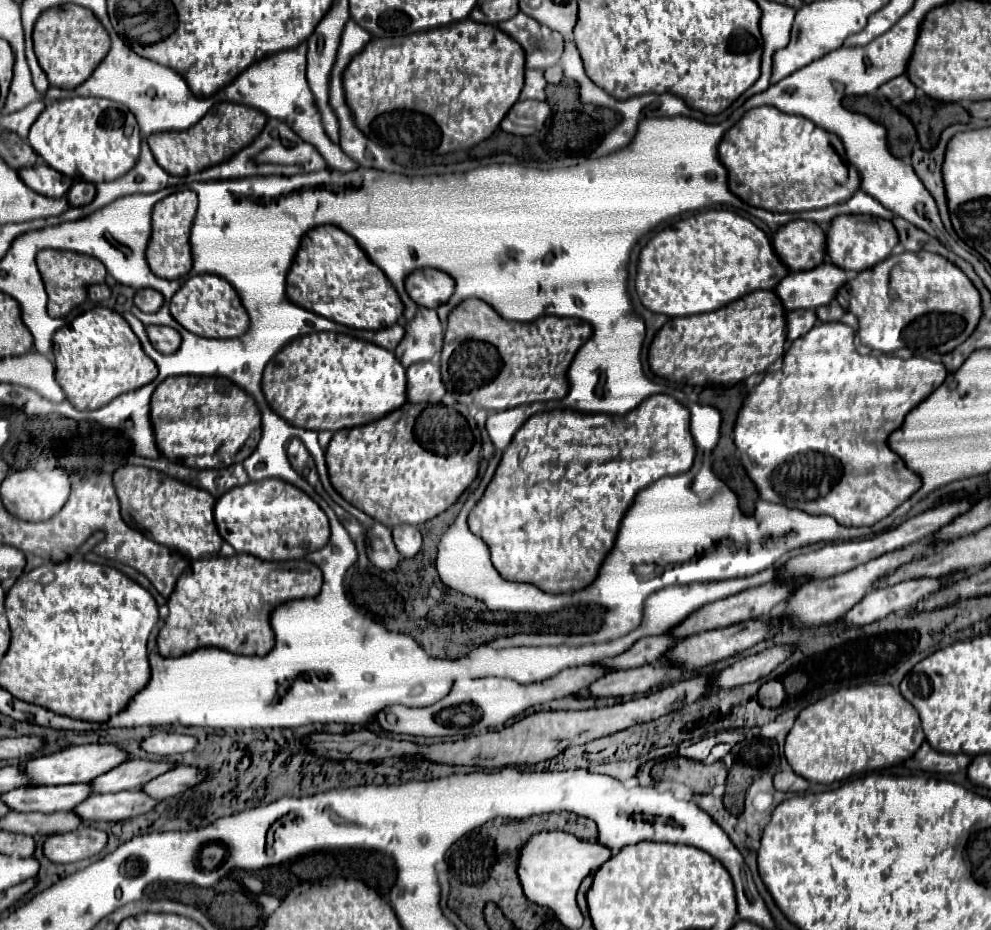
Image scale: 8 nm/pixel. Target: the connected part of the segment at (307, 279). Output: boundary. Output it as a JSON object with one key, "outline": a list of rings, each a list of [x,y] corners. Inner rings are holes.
{"outline":[[[333,224],[317,226],[303,236],[297,256],[293,260],[293,266],[287,274],[285,294],[293,304],[297,304],[313,314],[319,314],[327,320],[339,322],[343,326],[351,326],[351,328],[379,330],[381,326],[395,324],[403,314],[403,304],[401,304],[395,288],[387,280],[387,276],[365,256],[365,252],[357,246],[357,242],[347,232],[343,232],[341,228],[337,228]]]}

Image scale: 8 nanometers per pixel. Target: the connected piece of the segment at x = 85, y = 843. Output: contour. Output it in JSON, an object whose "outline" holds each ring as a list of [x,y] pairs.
{"outline":[[[79,826],[73,832],[53,834],[43,842],[43,854],[55,864],[77,862],[99,854],[107,844],[107,834],[93,826]]]}

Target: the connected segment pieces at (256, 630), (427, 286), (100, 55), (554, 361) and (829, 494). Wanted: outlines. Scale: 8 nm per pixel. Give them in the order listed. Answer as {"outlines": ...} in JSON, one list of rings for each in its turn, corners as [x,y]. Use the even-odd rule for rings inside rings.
{"outlines":[[[[233,554],[233,556],[211,556],[207,560],[195,560],[177,580],[173,594],[167,600],[169,616],[165,618],[165,626],[159,630],[157,648],[165,658],[183,656],[189,650],[197,650],[201,646],[217,646],[221,650],[243,654],[243,656],[265,656],[275,646],[275,636],[269,624],[269,616],[273,608],[293,598],[311,598],[321,590],[321,570],[301,560],[281,560],[267,562],[251,554]]],[[[419,268],[405,278],[405,290],[417,306],[439,308],[453,294],[453,278],[437,268]]],[[[63,4],[47,8],[37,18],[33,30],[33,44],[39,66],[47,74],[49,84],[71,90],[83,84],[93,74],[99,62],[107,56],[111,42],[101,22],[87,8],[81,8],[77,4]]],[[[479,298],[461,300],[449,314],[447,330],[443,338],[441,352],[441,378],[449,394],[453,394],[461,404],[475,404],[485,410],[501,412],[519,404],[561,400],[569,392],[567,370],[579,346],[589,340],[593,328],[585,320],[543,316],[533,322],[511,322],[501,318],[491,306]]],[[[841,322],[815,324],[805,336],[797,338],[783,356],[783,368],[777,372],[767,372],[763,376],[761,384],[757,384],[749,392],[749,396],[745,398],[743,408],[737,414],[737,422],[735,422],[735,430],[733,430],[733,442],[737,446],[737,450],[741,452],[741,462],[747,470],[747,476],[753,480],[753,484],[757,486],[759,496],[763,500],[783,504],[789,508],[797,508],[797,510],[803,510],[803,512],[815,514],[815,516],[831,516],[843,526],[873,526],[875,522],[889,516],[899,504],[903,504],[913,492],[917,492],[921,488],[921,478],[913,470],[909,470],[905,466],[905,462],[887,446],[887,436],[903,424],[903,418],[909,410],[913,410],[921,400],[925,400],[935,388],[939,388],[943,384],[947,370],[939,360],[927,360],[927,358],[917,358],[917,356],[913,356],[909,360],[891,358],[885,354],[863,356],[857,352],[853,340],[855,340],[853,328],[849,328]]]]}

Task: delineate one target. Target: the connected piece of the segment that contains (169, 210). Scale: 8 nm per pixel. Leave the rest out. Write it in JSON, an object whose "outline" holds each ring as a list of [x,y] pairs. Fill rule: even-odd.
{"outline":[[[181,190],[159,200],[153,208],[153,234],[147,246],[147,264],[159,278],[175,280],[191,270],[191,246],[189,232],[197,212],[197,194],[193,190]]]}

